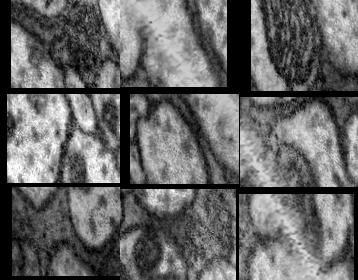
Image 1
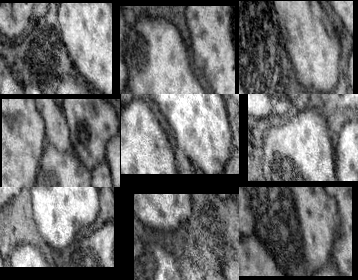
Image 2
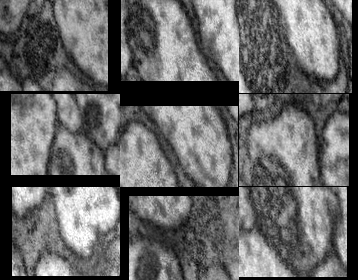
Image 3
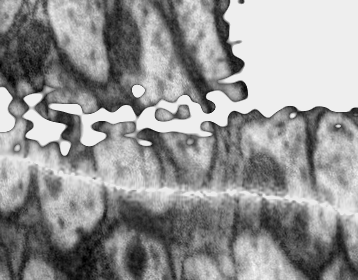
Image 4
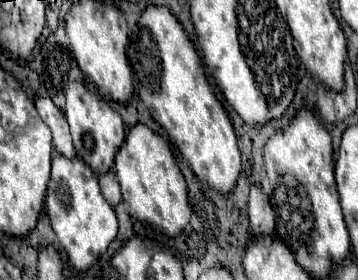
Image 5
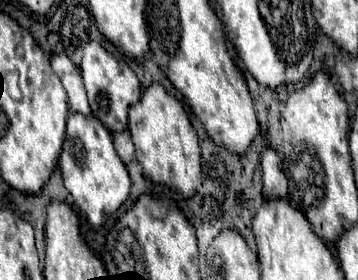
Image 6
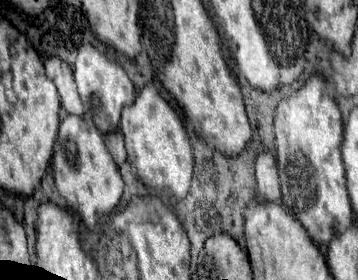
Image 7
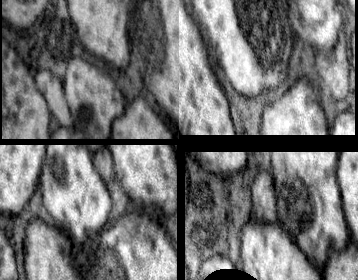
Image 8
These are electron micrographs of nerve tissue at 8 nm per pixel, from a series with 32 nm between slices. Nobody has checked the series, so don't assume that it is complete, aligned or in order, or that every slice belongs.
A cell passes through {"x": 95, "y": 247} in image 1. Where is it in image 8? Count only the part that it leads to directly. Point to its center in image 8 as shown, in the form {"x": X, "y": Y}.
{"x": 74, "y": 193}

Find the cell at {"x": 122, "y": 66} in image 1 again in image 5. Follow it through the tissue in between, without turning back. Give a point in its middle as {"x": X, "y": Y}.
{"x": 100, "y": 38}

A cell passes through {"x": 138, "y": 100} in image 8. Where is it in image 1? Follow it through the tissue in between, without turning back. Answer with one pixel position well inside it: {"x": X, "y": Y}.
{"x": 176, "y": 171}

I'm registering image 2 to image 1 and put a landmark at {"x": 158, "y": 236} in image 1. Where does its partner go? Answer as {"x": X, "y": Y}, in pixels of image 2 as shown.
{"x": 153, "y": 253}

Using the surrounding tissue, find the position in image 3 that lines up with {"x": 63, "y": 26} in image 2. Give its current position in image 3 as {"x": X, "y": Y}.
{"x": 57, "y": 21}

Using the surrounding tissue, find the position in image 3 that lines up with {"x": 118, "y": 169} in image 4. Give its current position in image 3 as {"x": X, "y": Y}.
{"x": 136, "y": 181}

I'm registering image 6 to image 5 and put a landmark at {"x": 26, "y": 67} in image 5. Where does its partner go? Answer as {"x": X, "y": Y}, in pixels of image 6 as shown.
{"x": 43, "y": 26}

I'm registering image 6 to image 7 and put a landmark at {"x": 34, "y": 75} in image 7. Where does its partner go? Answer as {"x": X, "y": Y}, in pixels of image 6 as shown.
{"x": 41, "y": 71}

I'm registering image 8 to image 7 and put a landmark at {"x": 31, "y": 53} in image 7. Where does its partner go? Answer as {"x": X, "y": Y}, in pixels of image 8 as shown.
{"x": 20, "y": 67}

